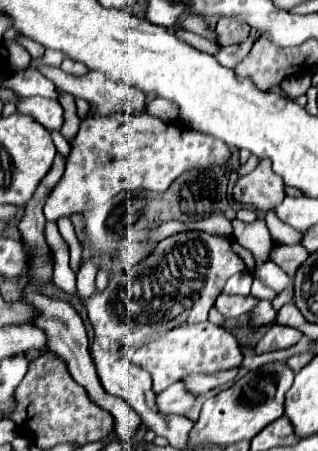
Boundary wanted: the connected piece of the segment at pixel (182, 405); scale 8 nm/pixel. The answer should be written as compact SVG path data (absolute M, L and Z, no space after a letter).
M182 381L170 385L158 395L158 411L162 411L164 415L182 415L192 407L192 403L194 395L184 389Z

